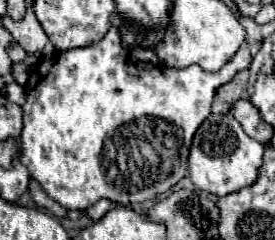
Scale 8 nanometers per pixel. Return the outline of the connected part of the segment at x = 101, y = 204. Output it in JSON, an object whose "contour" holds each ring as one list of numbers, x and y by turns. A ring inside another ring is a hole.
{"contour":[[97,200,97,202,91,204,89,208,85,208,85,216,89,216,91,220,99,220,111,206,113,206,111,200]]}

